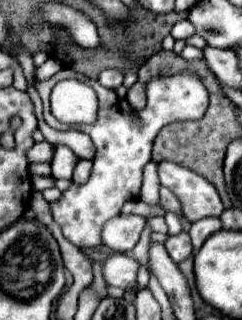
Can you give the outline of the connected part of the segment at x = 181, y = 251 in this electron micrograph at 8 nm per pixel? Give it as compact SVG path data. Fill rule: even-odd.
M188 233L168 237L164 247L166 247L166 251L168 251L168 255L172 257L174 263L180 263L180 261L184 261L184 259L188 259L192 255L192 243L190 243Z

